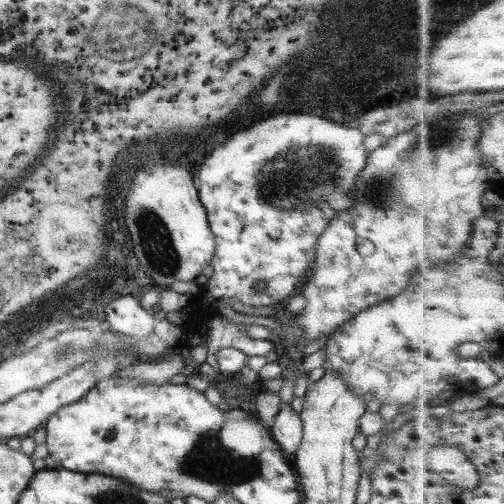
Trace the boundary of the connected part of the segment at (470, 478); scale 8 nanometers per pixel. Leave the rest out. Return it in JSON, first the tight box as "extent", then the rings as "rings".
{"extent":[430,446,479,490],"rings":[[[432,446],[430,462],[432,471],[445,476],[453,486],[461,486],[461,488],[469,488],[469,490],[477,488],[477,484],[479,484],[477,468],[469,462],[467,453],[463,452],[461,448]]]}

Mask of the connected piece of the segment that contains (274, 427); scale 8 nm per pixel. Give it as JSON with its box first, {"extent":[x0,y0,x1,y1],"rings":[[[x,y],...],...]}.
{"extent":[269,402,302,458],"rings":[[[279,402],[279,412],[269,427],[272,439],[288,458],[295,454],[302,439],[302,422],[291,406]]]}

